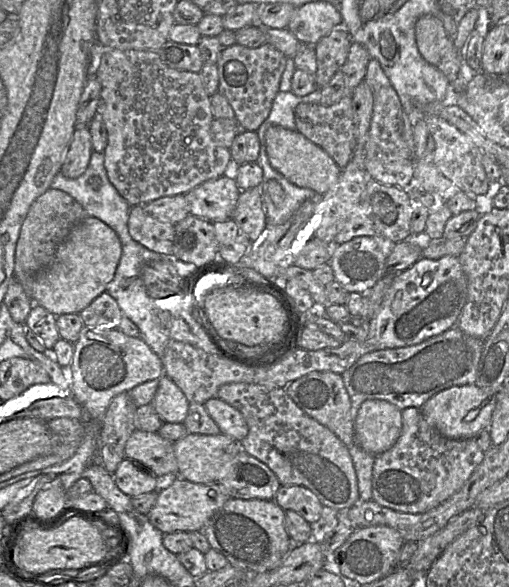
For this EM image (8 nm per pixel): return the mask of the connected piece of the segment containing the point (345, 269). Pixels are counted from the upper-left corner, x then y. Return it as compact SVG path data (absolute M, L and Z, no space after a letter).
M361 236L337 245L334 242L329 264L332 267L335 280L349 293L363 293L371 289L386 274L387 257L380 250L374 237Z

